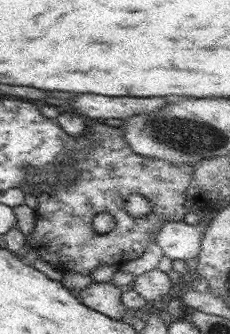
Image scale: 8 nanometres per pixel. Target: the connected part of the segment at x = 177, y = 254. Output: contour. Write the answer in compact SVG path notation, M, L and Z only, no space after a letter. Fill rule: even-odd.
M167 221L161 227L156 242L165 256L189 263L200 253L205 230L199 222L191 225L184 221Z

